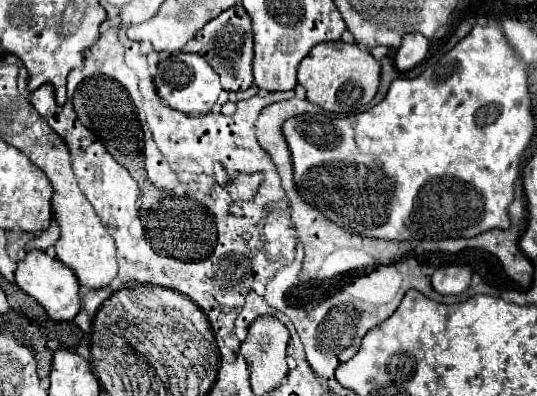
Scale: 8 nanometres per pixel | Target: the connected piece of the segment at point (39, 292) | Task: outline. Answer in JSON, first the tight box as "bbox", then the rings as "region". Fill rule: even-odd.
{"bbox":[16,251,80,321],"region":[[[30,251],[22,261],[18,261],[16,285],[24,293],[34,297],[54,321],[72,321],[80,311],[80,295],[78,295],[80,285],[74,271],[70,271],[70,267],[62,265],[58,259],[46,255],[44,251]]]}

